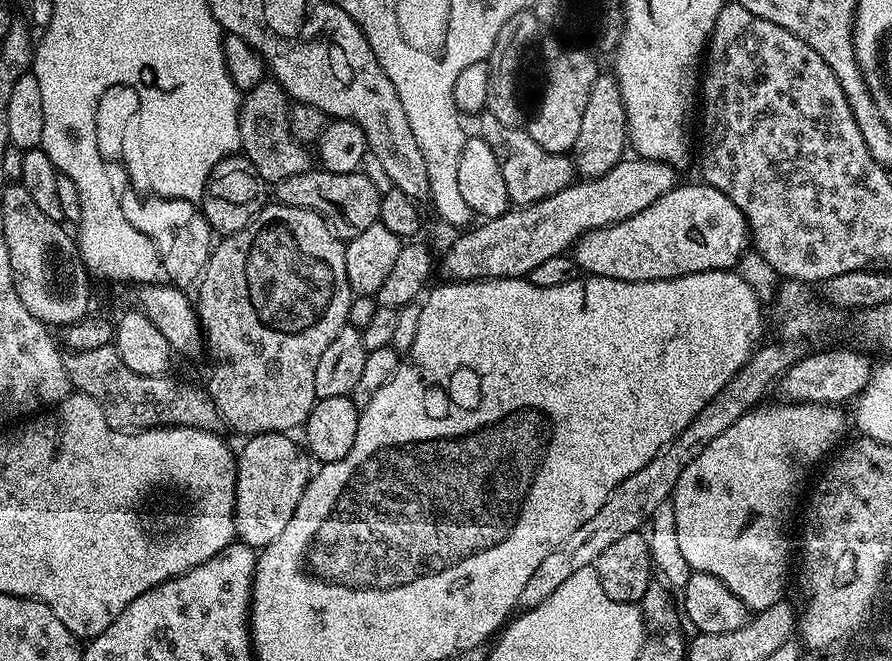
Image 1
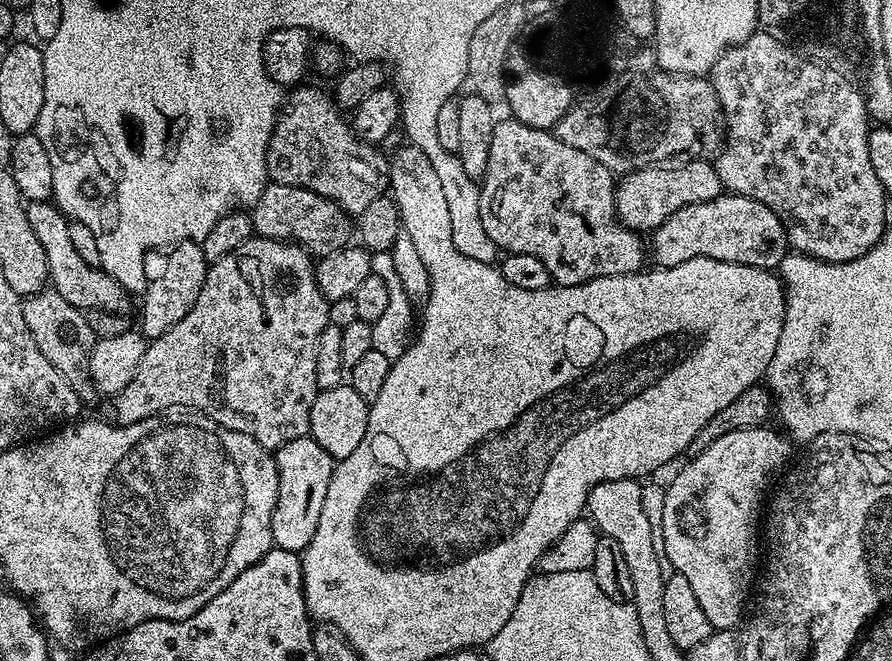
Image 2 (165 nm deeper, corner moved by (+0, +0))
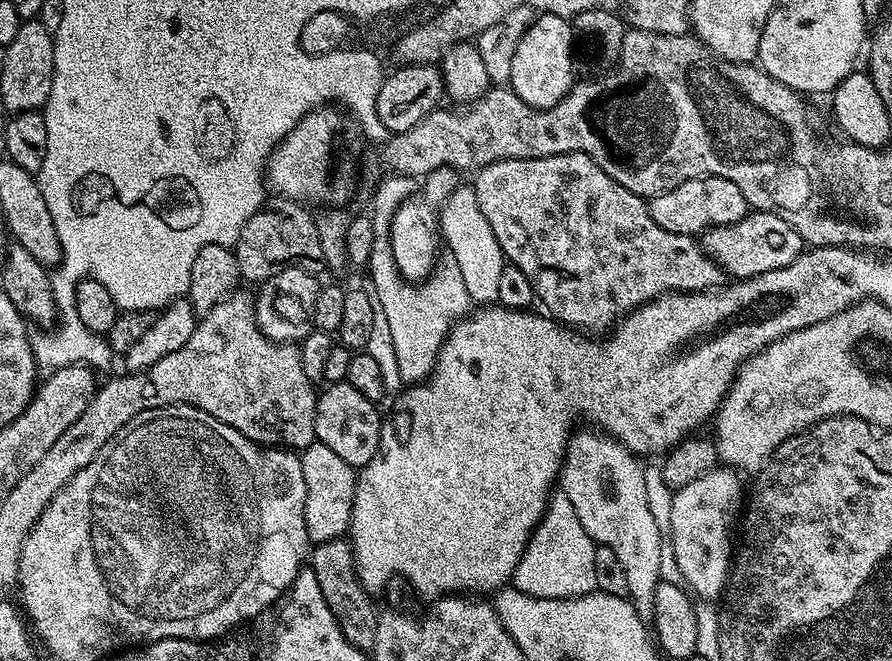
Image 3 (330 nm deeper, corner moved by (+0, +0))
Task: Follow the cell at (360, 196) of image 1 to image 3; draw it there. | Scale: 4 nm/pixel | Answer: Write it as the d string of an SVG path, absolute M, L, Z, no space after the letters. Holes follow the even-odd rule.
M281 198L273 200L273 204L265 203L245 222L236 239L234 251L241 277L245 281L263 282L281 268L301 268L313 274L319 273L323 254L313 213L303 203Z

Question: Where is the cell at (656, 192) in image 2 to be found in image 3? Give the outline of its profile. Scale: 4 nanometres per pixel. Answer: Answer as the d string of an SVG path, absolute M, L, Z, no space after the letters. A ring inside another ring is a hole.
M695 176L678 186L674 190L666 190L662 194L651 197L647 201L648 212L662 226L662 230L670 230L679 236L699 237L710 228L730 226L742 218L746 218L750 206L746 202L746 194L734 186L726 178L717 176Z

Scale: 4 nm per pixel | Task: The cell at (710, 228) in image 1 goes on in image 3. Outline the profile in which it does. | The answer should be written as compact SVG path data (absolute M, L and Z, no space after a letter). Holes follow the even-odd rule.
M749 211L746 218L734 222L730 226L710 228L702 236L704 253L723 268L729 277L736 280L749 280L758 274L766 274L770 270L782 270L790 266L800 253L805 251L803 238L790 226L790 222L782 222L778 214Z

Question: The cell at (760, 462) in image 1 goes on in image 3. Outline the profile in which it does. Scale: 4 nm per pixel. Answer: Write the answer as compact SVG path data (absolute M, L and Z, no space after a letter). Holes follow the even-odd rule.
M717 466L702 478L690 482L690 486L675 489L672 497L670 518L666 523L670 533L670 556L676 559L676 566L685 580L683 583L690 589L691 595L704 602L719 601L728 587L734 563L732 527L735 524L737 527L746 500L746 488L744 492L739 478L731 467Z

